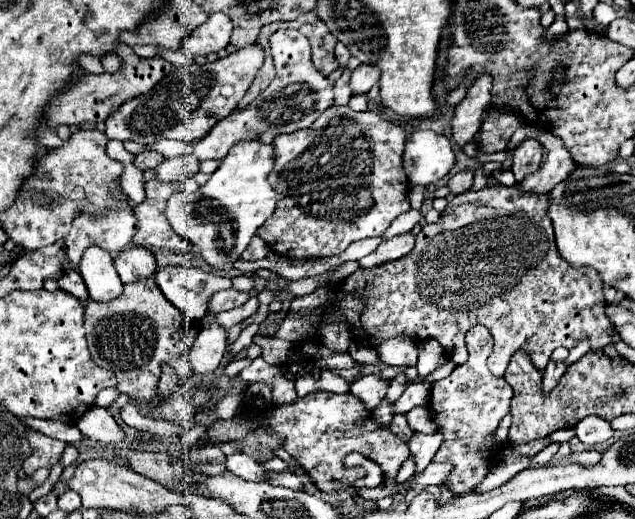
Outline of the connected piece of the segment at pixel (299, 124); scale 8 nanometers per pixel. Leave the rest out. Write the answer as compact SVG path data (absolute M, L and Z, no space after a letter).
M275 29L269 35L273 63L277 67L277 77L273 83L243 111L233 111L229 117L221 119L207 137L197 141L195 155L199 159L219 159L223 161L229 149L239 139L257 139L261 143L271 143L279 133L293 133L309 129L317 117L333 105L333 83L323 77L311 63L309 39L295 29Z

